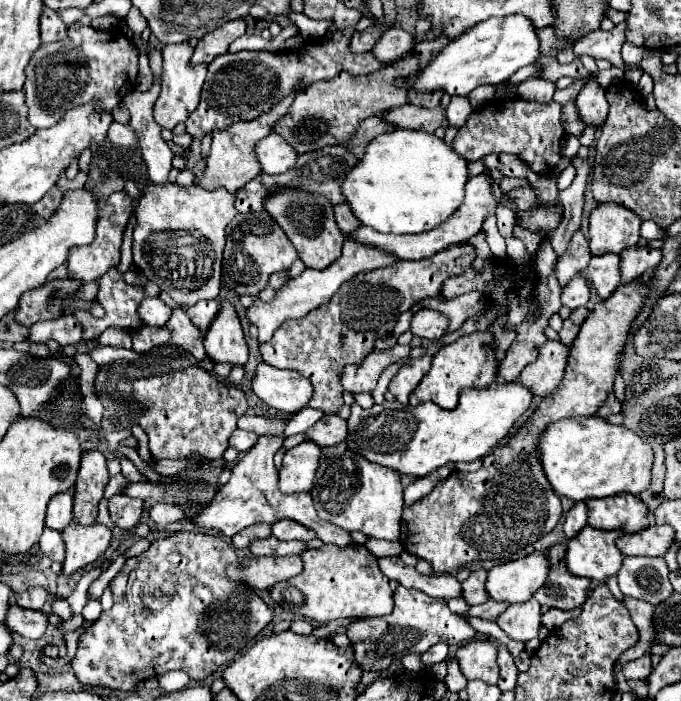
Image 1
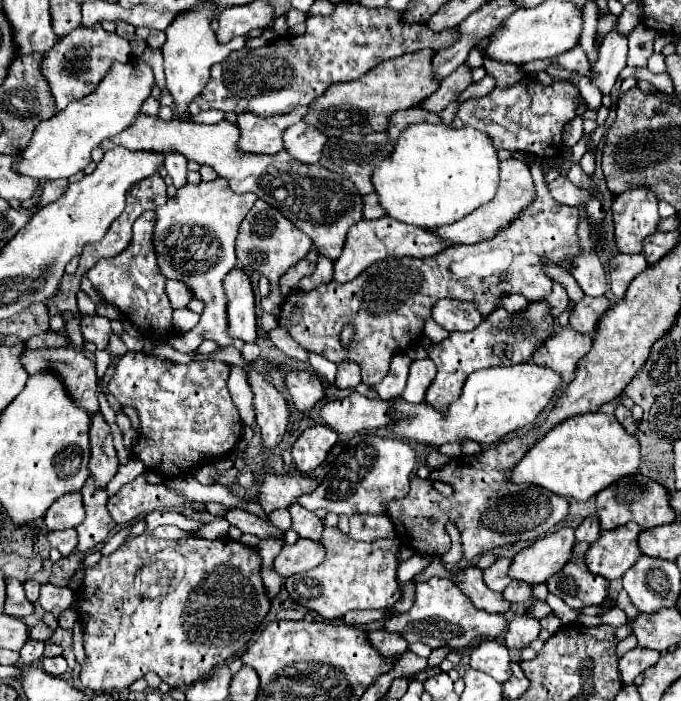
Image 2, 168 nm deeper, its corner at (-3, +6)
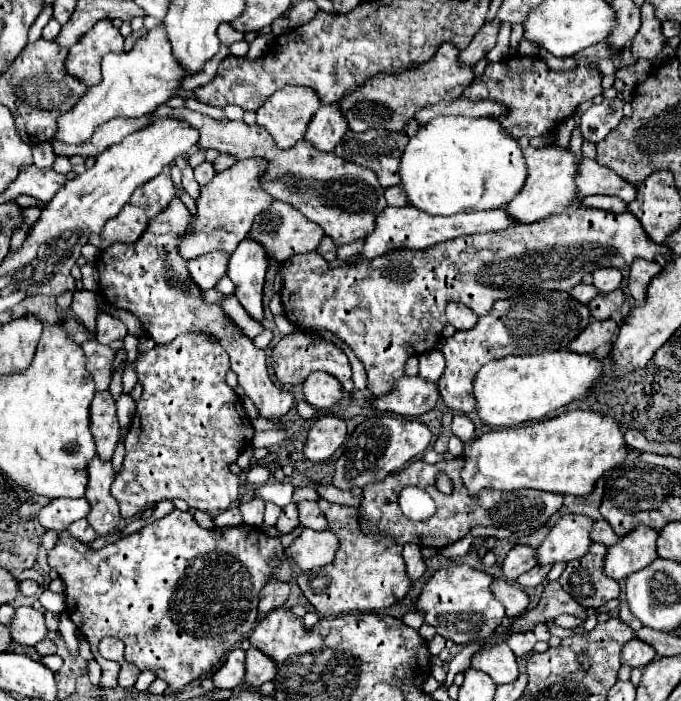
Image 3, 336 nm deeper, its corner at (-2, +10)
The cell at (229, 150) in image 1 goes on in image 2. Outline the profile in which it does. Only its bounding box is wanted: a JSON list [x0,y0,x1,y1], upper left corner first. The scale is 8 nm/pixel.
[237,108,307,154]

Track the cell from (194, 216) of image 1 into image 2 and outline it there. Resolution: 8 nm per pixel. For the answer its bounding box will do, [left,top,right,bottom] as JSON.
[155,178,255,352]

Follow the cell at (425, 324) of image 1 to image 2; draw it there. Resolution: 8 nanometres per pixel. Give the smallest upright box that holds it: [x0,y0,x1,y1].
[433,300,483,332]

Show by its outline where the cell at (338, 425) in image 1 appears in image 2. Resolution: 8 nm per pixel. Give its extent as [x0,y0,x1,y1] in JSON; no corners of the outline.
[321,392,393,434]

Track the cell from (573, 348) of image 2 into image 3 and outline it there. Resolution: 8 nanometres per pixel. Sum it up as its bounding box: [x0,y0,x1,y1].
[568,320,618,354]

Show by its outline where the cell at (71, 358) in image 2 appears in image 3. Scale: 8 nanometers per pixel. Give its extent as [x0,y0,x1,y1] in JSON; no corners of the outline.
[82,340,114,392]

